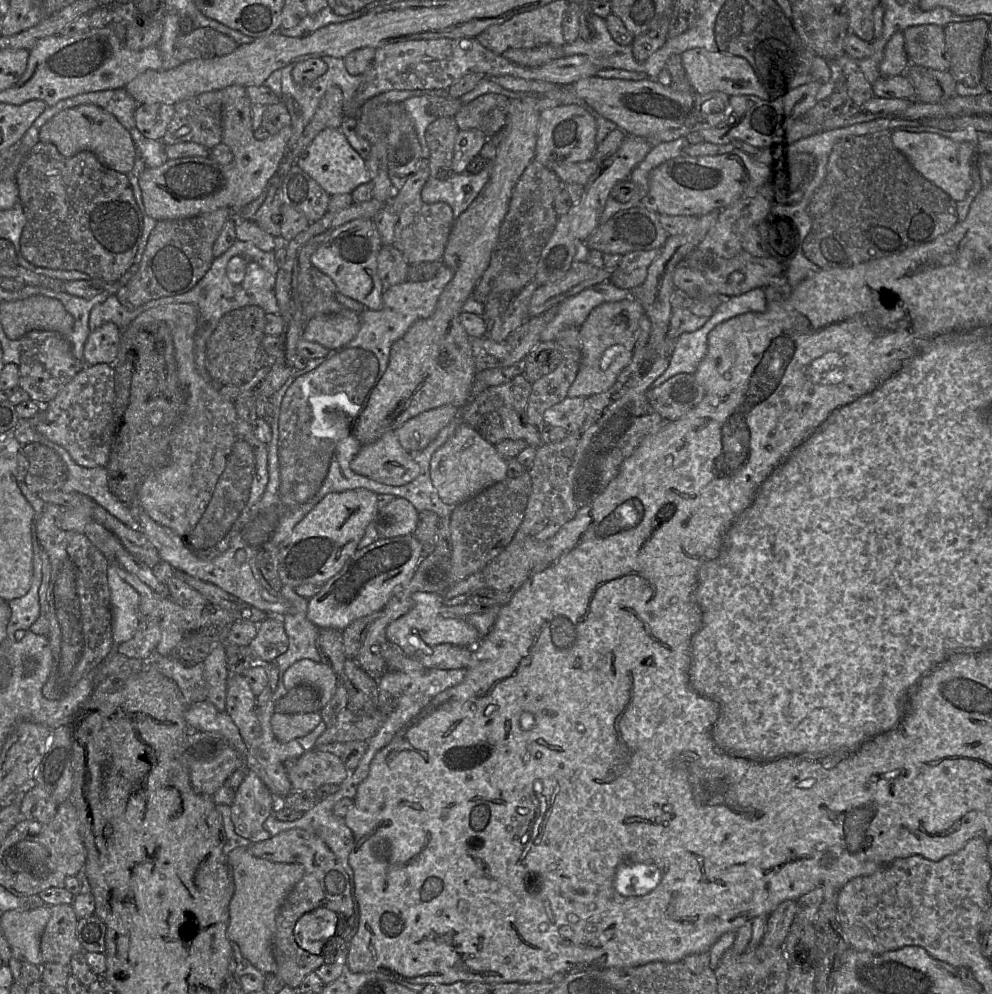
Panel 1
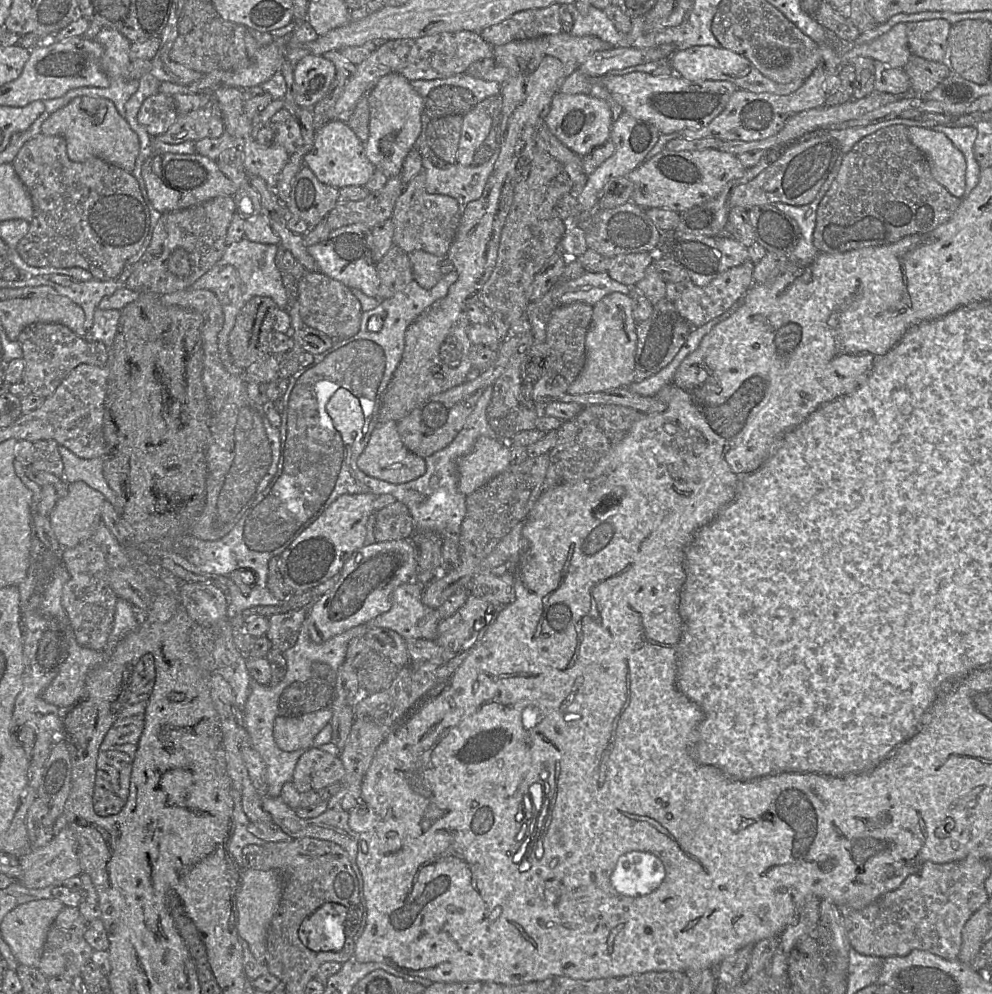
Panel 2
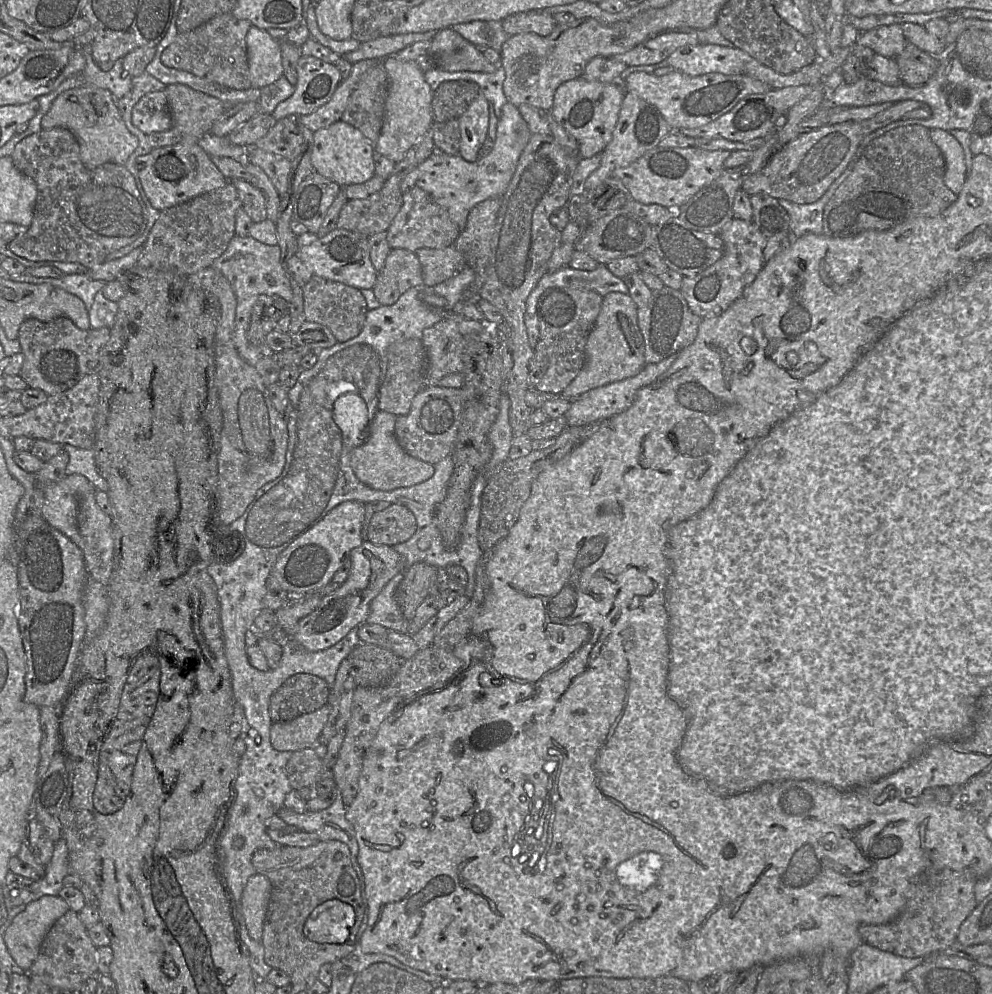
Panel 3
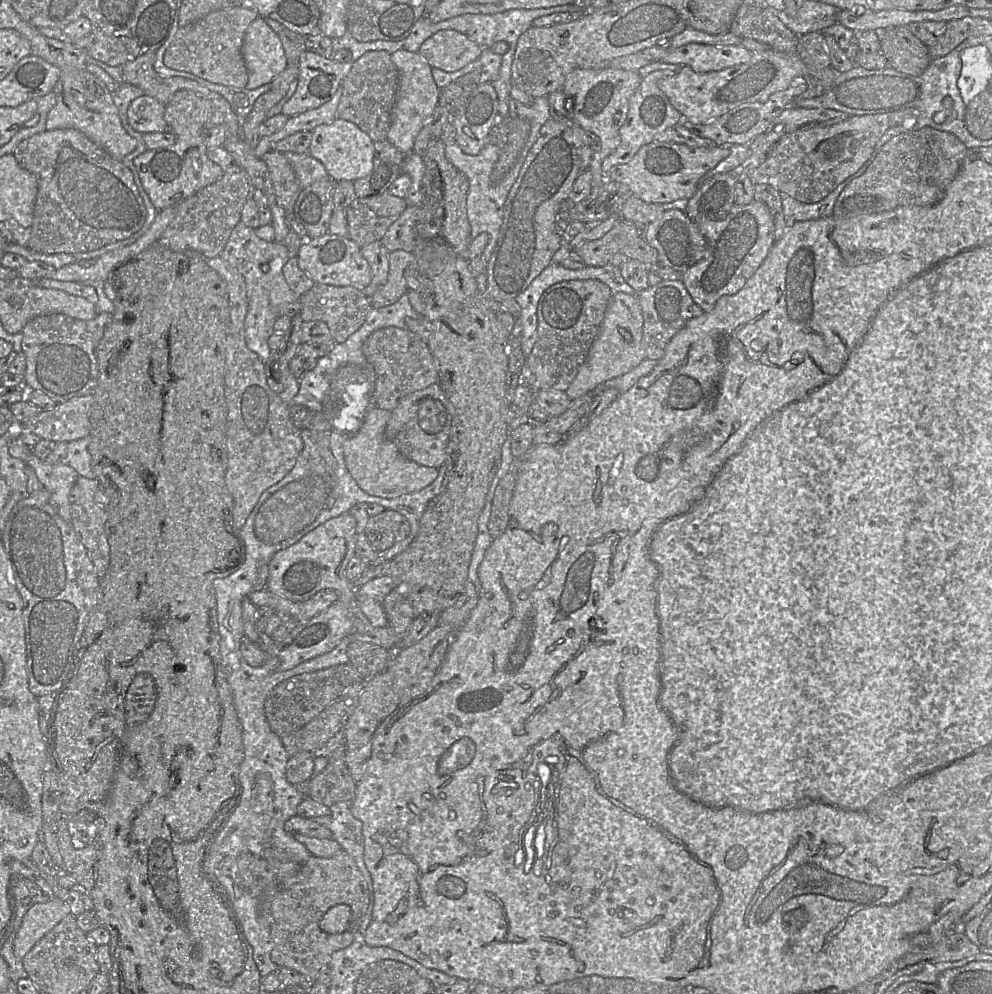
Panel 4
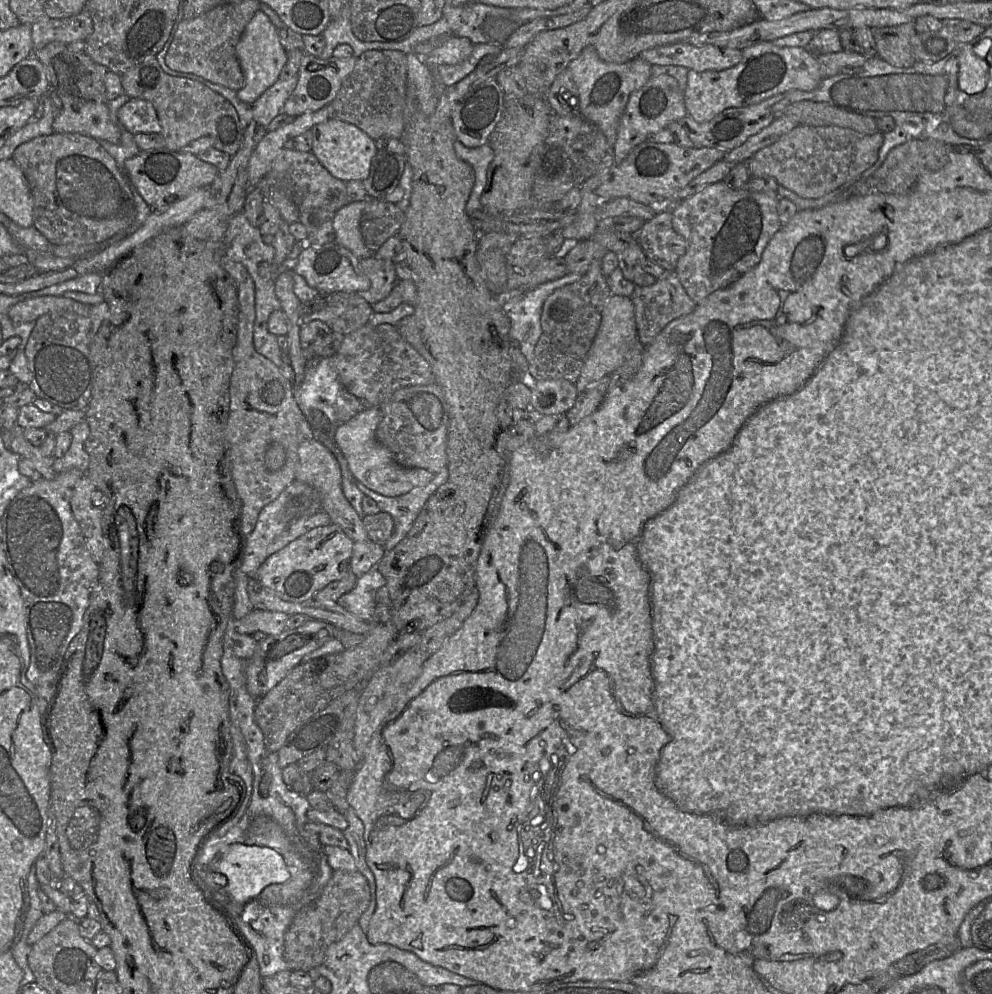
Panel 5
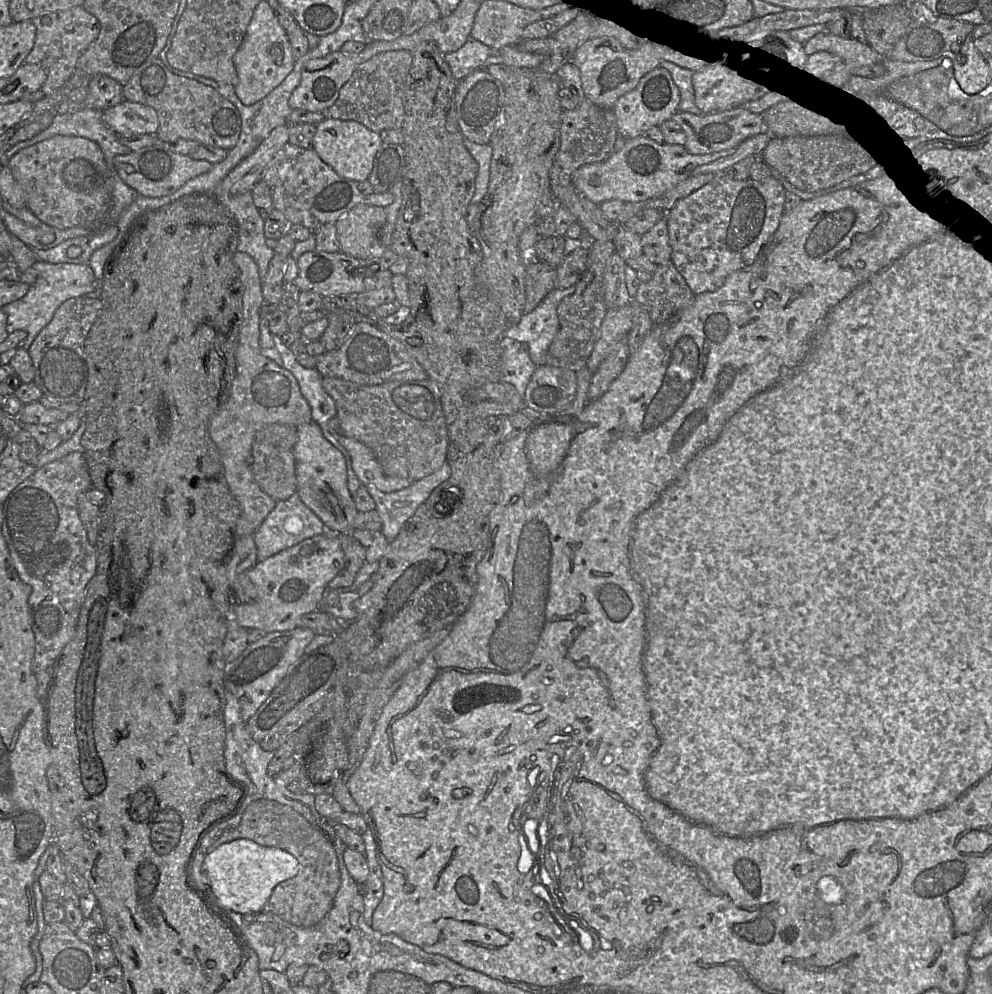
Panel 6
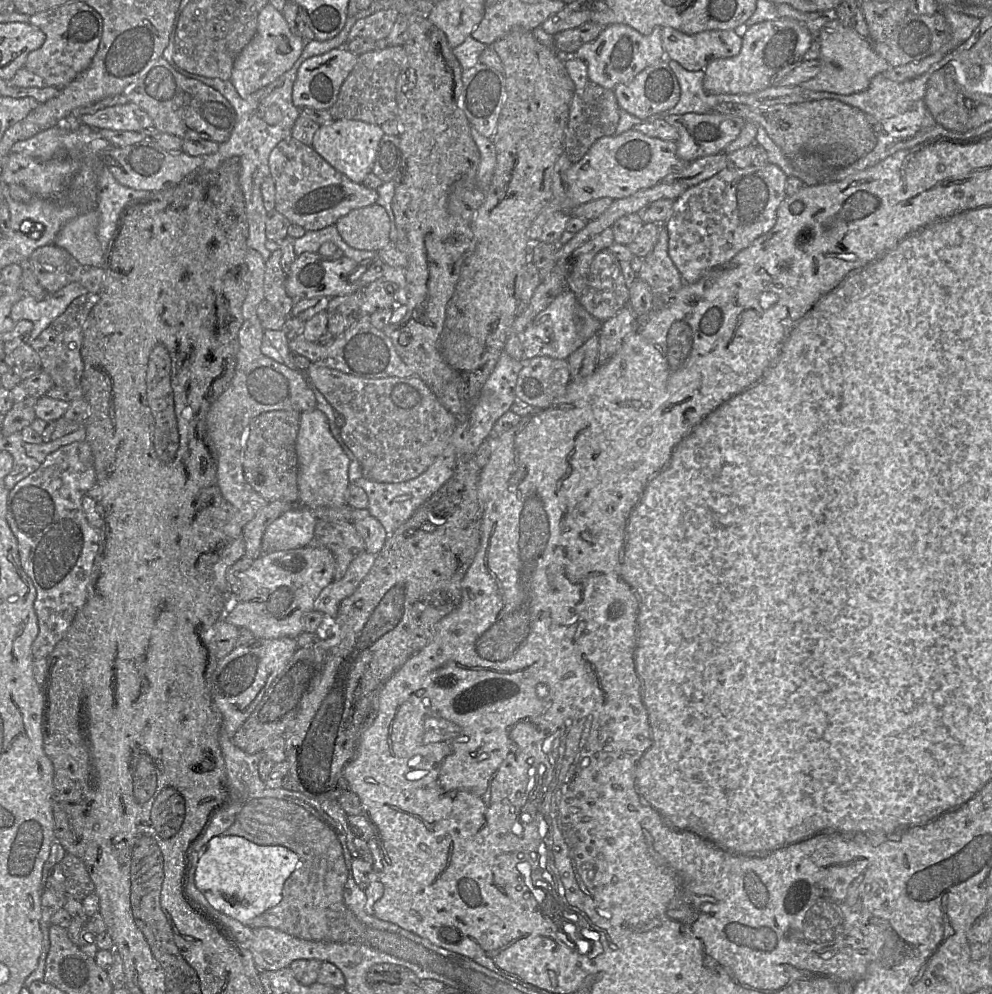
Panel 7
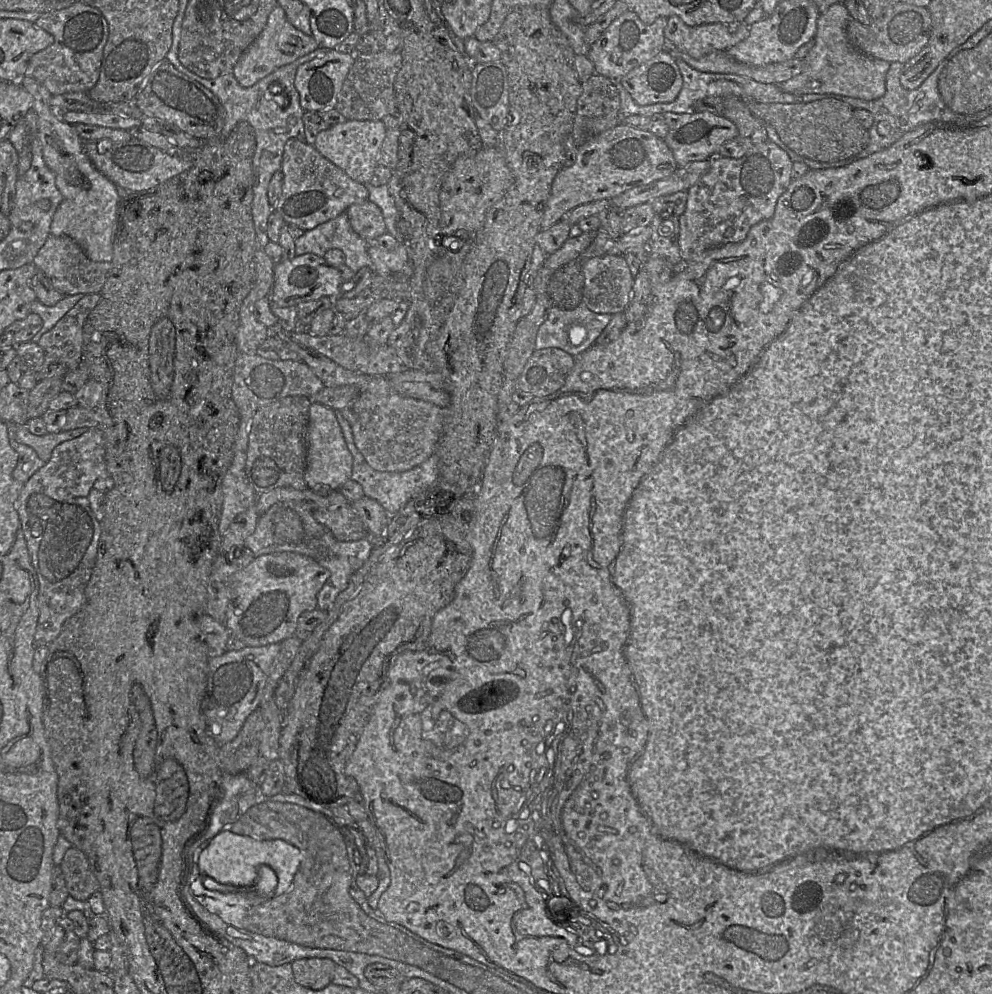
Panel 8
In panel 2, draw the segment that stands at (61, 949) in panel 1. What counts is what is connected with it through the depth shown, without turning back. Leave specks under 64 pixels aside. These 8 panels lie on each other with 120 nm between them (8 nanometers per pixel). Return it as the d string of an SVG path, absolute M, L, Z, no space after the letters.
M64 906L50 925L44 941L39 970L47 977L81 976L83 967L91 961L93 948L86 941L84 934L87 921L77 907Z

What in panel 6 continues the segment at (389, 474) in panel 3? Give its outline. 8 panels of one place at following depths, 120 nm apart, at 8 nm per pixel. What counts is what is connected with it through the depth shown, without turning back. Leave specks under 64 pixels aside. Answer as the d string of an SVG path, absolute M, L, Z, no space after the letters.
M342 433L337 434L337 439L349 453L352 468L365 487L374 485L378 490L390 493L407 488L412 484L413 481L406 478L386 475L373 451L362 442Z

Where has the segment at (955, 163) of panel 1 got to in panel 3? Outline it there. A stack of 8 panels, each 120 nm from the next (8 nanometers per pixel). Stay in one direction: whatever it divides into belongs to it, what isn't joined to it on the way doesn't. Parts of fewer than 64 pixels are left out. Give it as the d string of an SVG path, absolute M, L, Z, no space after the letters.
M931 129L930 138L940 149L945 162L944 183L958 196L967 171L963 148L948 131L942 129Z

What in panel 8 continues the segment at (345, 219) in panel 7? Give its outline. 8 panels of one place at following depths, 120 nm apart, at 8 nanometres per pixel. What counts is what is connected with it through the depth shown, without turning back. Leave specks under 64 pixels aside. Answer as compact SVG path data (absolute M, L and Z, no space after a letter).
M370 200L353 204L346 212L352 229L366 241L387 233L381 209Z

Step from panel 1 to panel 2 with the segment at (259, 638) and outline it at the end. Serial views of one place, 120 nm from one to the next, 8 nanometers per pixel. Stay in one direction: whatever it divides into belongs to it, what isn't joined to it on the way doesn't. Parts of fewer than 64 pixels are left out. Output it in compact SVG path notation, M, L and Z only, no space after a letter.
M306 608L295 609L271 616L268 619L269 628L266 633L266 637L271 641L272 648L278 650L281 653L291 648L297 640L300 626L304 622L305 618Z

